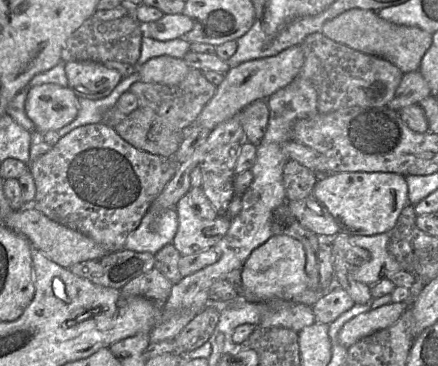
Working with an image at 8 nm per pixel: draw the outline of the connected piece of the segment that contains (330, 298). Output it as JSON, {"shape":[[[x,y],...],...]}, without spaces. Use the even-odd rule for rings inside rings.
{"shape":[[[333,285],[332,289],[313,305],[315,321],[330,325],[354,304],[351,296],[342,287]]]}

